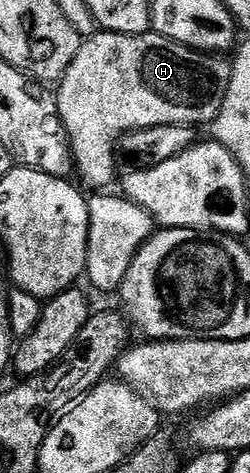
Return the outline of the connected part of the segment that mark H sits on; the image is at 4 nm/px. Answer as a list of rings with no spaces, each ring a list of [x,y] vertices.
[[[100,30],[91,38],[84,38],[79,45],[79,52],[77,57],[73,57],[71,68],[66,71],[62,79],[58,80],[57,98],[59,101],[59,116],[63,118],[63,124],[67,130],[67,136],[71,138],[71,155],[75,158],[75,171],[77,175],[83,178],[82,186],[97,187],[93,189],[107,189],[111,183],[111,178],[114,177],[115,171],[115,142],[118,141],[122,135],[127,135],[130,131],[141,133],[150,127],[157,125],[177,125],[178,123],[185,123],[188,125],[200,125],[199,123],[207,123],[207,125],[214,124],[215,118],[219,116],[221,105],[225,101],[225,93],[229,89],[229,81],[231,80],[231,63],[226,58],[220,57],[215,53],[204,53],[202,51],[195,51],[191,47],[183,47],[179,43],[167,39],[163,35],[156,35],[148,33],[145,35],[118,35],[112,31]]]

